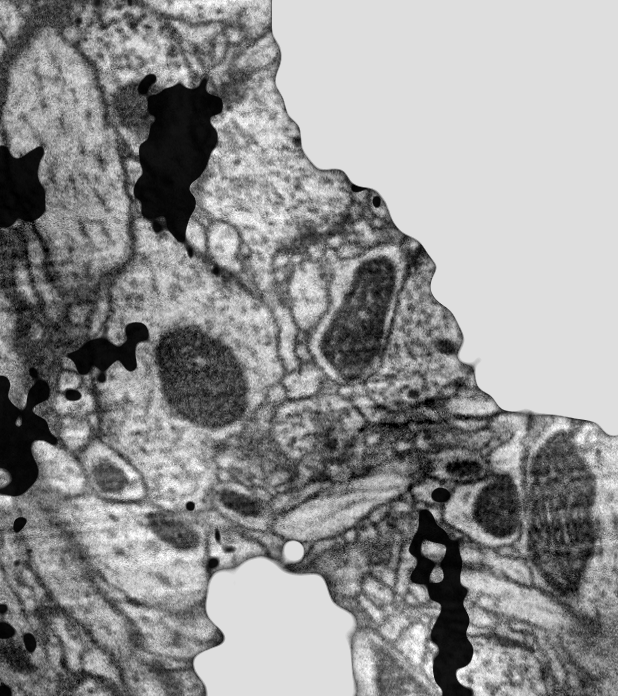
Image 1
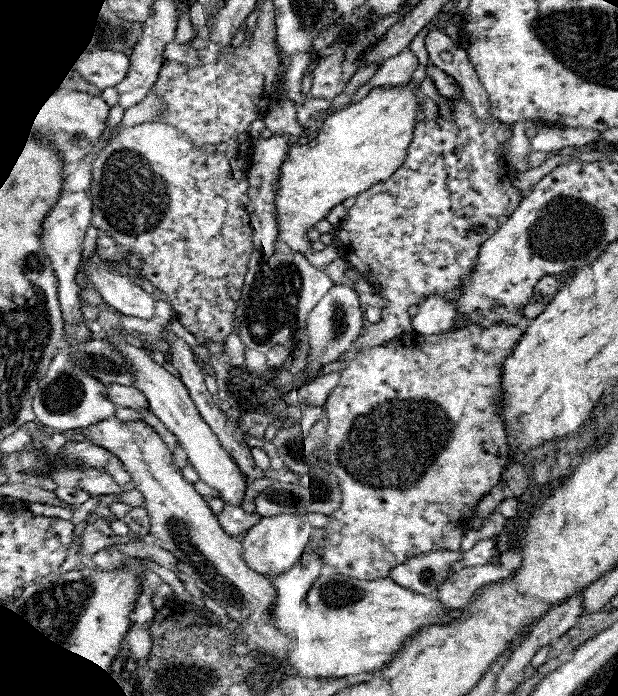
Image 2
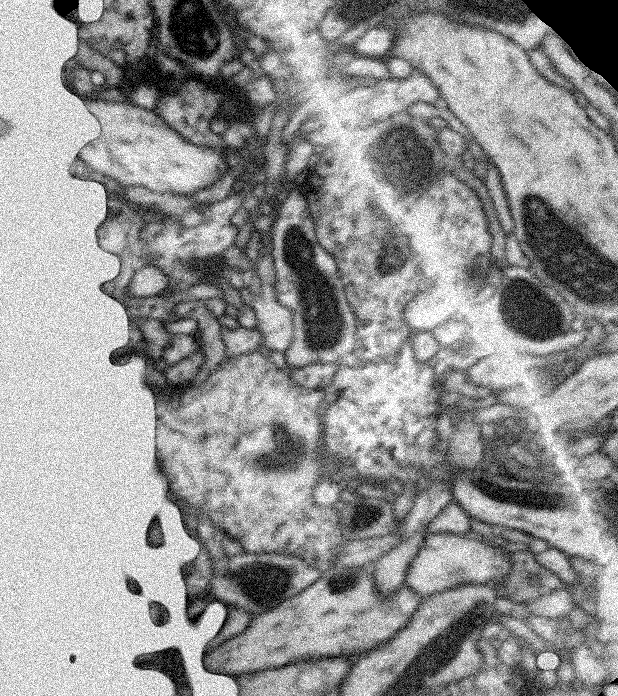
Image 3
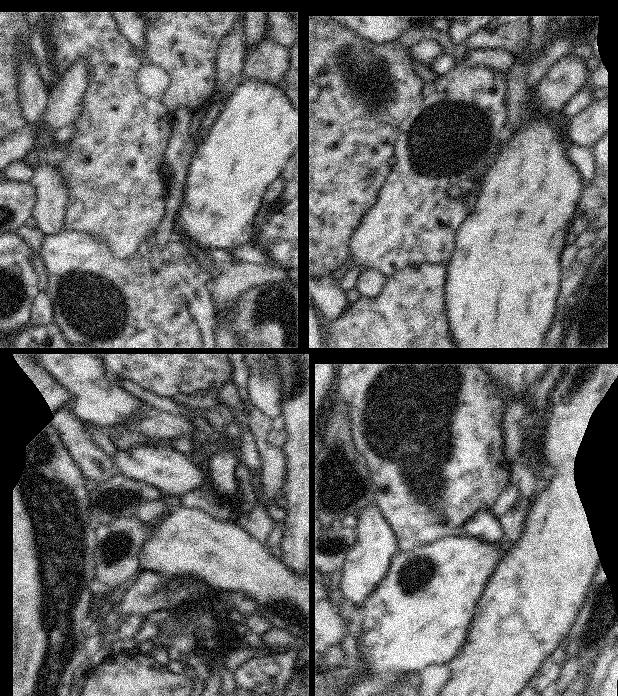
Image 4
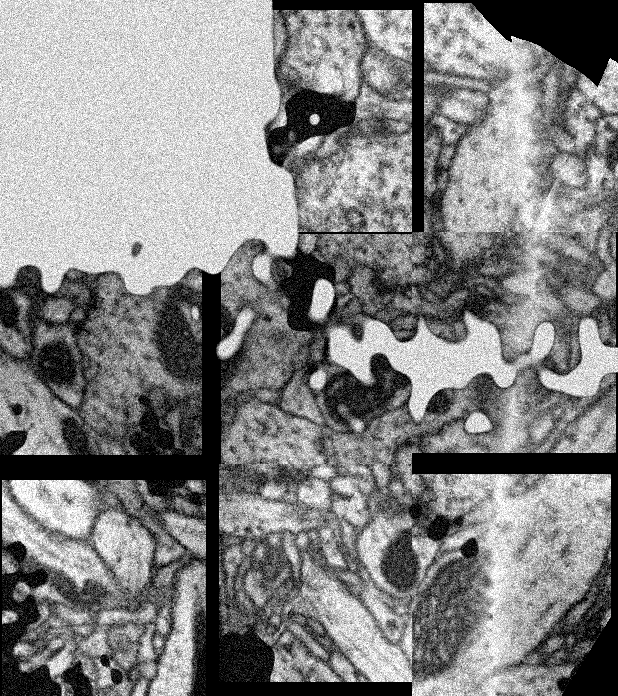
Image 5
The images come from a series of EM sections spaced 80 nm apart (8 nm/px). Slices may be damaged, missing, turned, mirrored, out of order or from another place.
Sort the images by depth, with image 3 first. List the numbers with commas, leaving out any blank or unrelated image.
3, 5, 1, 2, 4

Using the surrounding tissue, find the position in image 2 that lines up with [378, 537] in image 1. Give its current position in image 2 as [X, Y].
[159, 467]

